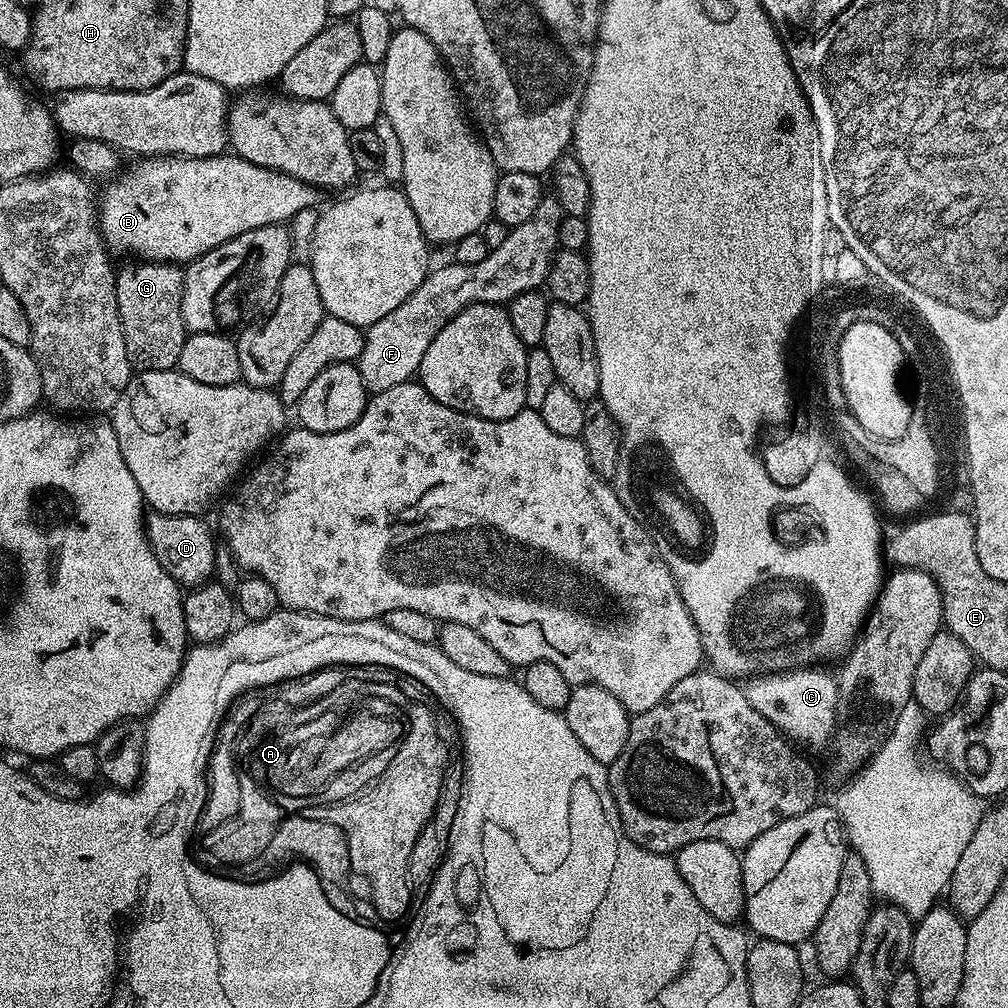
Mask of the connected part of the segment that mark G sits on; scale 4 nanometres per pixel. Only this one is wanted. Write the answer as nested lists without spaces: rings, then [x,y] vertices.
[[[146,260],[128,262],[124,269],[116,272],[116,297],[118,314],[122,322],[122,334],[126,342],[126,354],[133,369],[141,372],[150,370],[173,371],[179,365],[186,329],[182,318],[182,290],[184,289],[184,268],[172,262]]]

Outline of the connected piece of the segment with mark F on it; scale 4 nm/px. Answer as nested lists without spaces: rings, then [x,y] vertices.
[[[545,195],[538,210],[522,226],[511,229],[502,246],[489,250],[482,262],[458,264],[449,262],[445,268],[433,267],[427,278],[410,294],[398,310],[378,318],[364,332],[364,345],[358,361],[362,382],[371,393],[409,383],[419,373],[420,363],[430,350],[430,342],[464,308],[471,304],[507,305],[518,294],[535,292],[545,287],[548,268],[558,251],[558,229],[562,211],[556,197]]]

